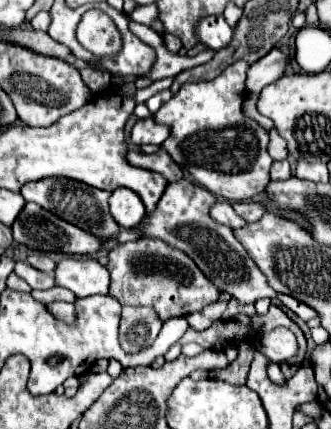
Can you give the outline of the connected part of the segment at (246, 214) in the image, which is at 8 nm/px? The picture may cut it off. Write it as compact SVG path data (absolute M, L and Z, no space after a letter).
M234 202L232 206L246 222L258 222L266 212L266 206L262 202Z

